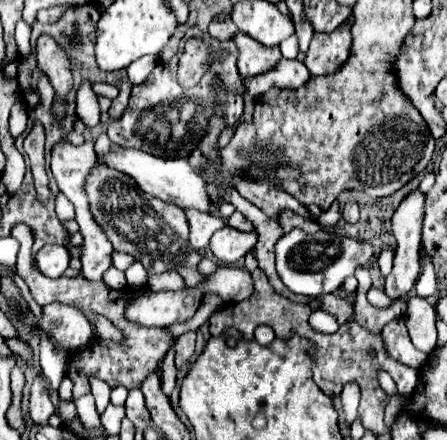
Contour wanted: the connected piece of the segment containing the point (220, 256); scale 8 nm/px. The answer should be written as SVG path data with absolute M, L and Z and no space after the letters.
M226 225L212 235L210 249L220 263L234 265L240 257L244 257L256 245L256 241L258 241L256 233L242 233Z

